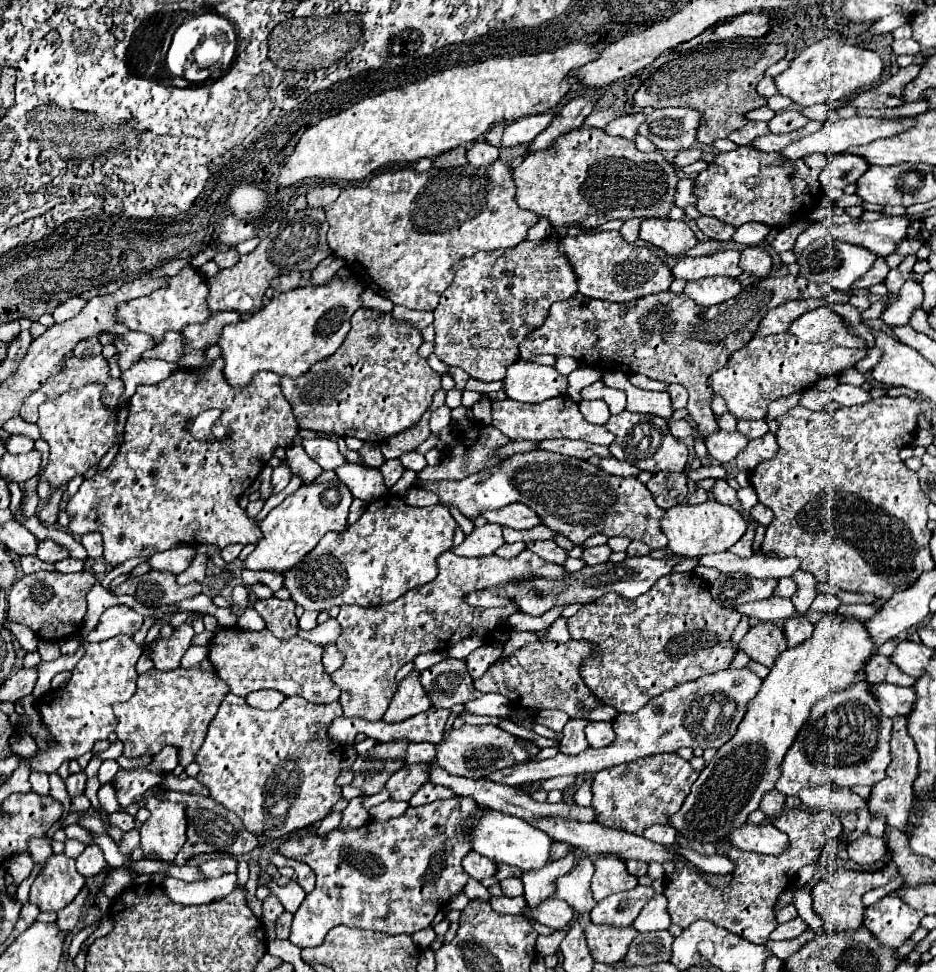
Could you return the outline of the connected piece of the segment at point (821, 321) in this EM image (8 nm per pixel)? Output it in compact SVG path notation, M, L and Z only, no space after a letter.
M819 307L801 315L791 323L789 333L803 341L833 341L841 347L865 347L865 339L851 335L841 317L829 307Z

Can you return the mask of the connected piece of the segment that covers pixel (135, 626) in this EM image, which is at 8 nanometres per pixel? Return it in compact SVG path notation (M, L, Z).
M115 605L109 607L101 617L99 623L93 631L89 631L87 635L81 635L79 641L81 643L99 643L105 639L111 639L115 635L133 635L141 629L143 625L143 617L139 613L135 613L133 609L129 609L127 605Z

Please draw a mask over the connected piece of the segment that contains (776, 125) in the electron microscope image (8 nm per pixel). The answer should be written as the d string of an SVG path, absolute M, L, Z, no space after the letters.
M787 109L787 111L779 111L767 125L769 125L769 131L771 131L771 133L781 135L781 133L791 133L793 129L803 127L807 121L809 121L809 119L807 119L805 115L801 115L799 111Z

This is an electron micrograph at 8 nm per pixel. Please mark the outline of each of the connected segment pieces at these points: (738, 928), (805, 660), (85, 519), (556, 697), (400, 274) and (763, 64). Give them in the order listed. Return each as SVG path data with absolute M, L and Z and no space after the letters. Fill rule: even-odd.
M787 809L787 813L779 813L771 819L771 823L785 831L789 837L789 847L781 855L761 855L761 853L749 853L731 847L725 855L733 861L735 869L731 871L731 881L725 887L713 887L705 881L695 867L681 863L681 859L675 861L673 875L665 875L665 897L667 897L667 911L671 915L671 921L679 925L681 929L687 929L693 921L707 919L713 921L719 927L725 927L733 931L735 935L747 939L749 943L767 943L769 933L773 927L777 927L775 921L775 903L777 897L791 887L795 881L797 871L803 865L813 863L827 839L837 837L843 831L841 817L829 811L817 811L807 813L801 809Z
M827 611L817 621L813 637L809 637L807 643L801 643L801 647L789 647L777 657L777 661L775 661L771 673L767 675L767 679L763 681L759 693L749 703L749 709L747 709L745 719L741 721L737 733L733 735L733 739L729 743L725 743L723 747L717 749L711 763L705 765L705 769L699 773L699 779L693 783L691 793L687 795L681 811L671 817L671 825L681 835L685 835L689 841L697 839L697 841L707 841L707 843L717 843L717 841L725 839L725 835L729 835L731 829L741 827L747 821L749 813L759 809L763 795L775 787L775 783L781 775L781 769L779 769L781 761L783 761L787 749L791 747L793 739L797 737L801 725L809 719L811 707L821 697L847 689L853 683L857 669L863 665L863 661L871 653L873 653L873 643L869 639L869 633L865 631L865 623L861 623L855 617L843 617L837 611Z
M209 345L205 349L205 361L195 367L195 369L177 369L175 373L171 373L167 379L163 379L161 383L155 383L155 385L139 385L135 395L131 397L131 403L129 403L129 417L127 417L127 423L125 423L125 437L123 437L123 445L119 447L119 453L115 455L113 463L101 471L101 473L95 473L91 479L85 479L83 485L79 487L79 491L67 501L67 515L71 517L71 523L69 523L69 531L71 533L77 533L77 535L85 535L89 531L97 531L103 535L103 541L105 541L105 561L107 565L111 567L117 567L121 563L125 563L127 559L133 559L133 557L151 557L155 555L157 551L167 551L171 547L175 547L177 543L185 543L185 545L201 545L201 543L209 543L209 545L217 545L217 547L227 547L231 543L241 543L241 545L247 545L247 543L253 543L257 545L257 541L261 539L261 529L255 521L251 521L247 517L247 513L237 505L237 499L253 485L253 481L257 479L259 475L259 465L265 465L271 457L273 457L273 449L277 445L281 447L287 447L293 443L293 437L297 435L297 423L295 423L295 417L293 417L293 411L291 411L291 405L287 403L287 399L283 397L281 393L281 387L279 387L279 377L273 375L273 373L257 373L253 375L253 383L249 383L249 387L241 387L241 391L237 391L237 387L229 387L229 383L225 383L225 377L221 375L221 349L217 345ZM207 409L219 409L221 415L215 423L215 431L213 431L213 437L209 441L205 439L195 439L193 433L191 433L191 425L195 421L195 417Z
M573 639L567 643L537 641L493 663L483 677L475 679L475 689L481 693L505 695L513 709L519 709L519 705L529 707L533 711L561 709L573 719L601 705L601 701L591 695L591 691L579 677L579 665L585 657L589 657L589 653L593 653L593 645L587 641L585 643Z
M497 159L491 167L453 167L417 173L415 169L399 169L377 173L369 183L347 187L327 209L331 225L327 243L333 255L345 261L345 267L365 285L391 299L395 305L417 311L433 311L439 297L453 281L453 265L477 251L509 249L527 239L527 231L539 221L539 215L525 211L515 201L513 175L505 161Z
M749 43L739 51L695 51L695 57L673 59L659 67L633 95L637 107L693 107L699 109L705 119L697 129L697 141L711 145L717 139L725 139L731 131L743 127L747 111L765 105L765 97L757 95L755 87L765 69L785 57L785 45Z

